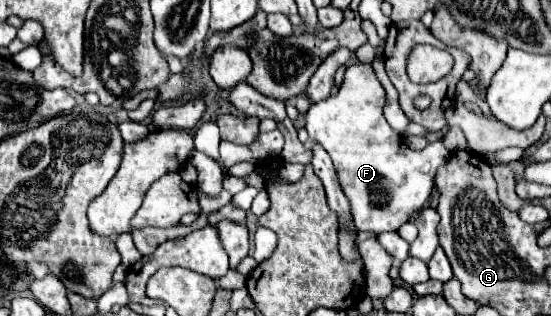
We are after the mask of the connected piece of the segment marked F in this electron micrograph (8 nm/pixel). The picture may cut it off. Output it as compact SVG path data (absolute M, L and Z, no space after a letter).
M353 64L345 70L343 84L335 96L313 104L307 112L309 142L319 142L333 160L339 184L351 202L351 214L359 232L393 232L409 222L429 200L435 176L451 152L443 142L423 150L411 150L383 116L385 90L371 64Z

